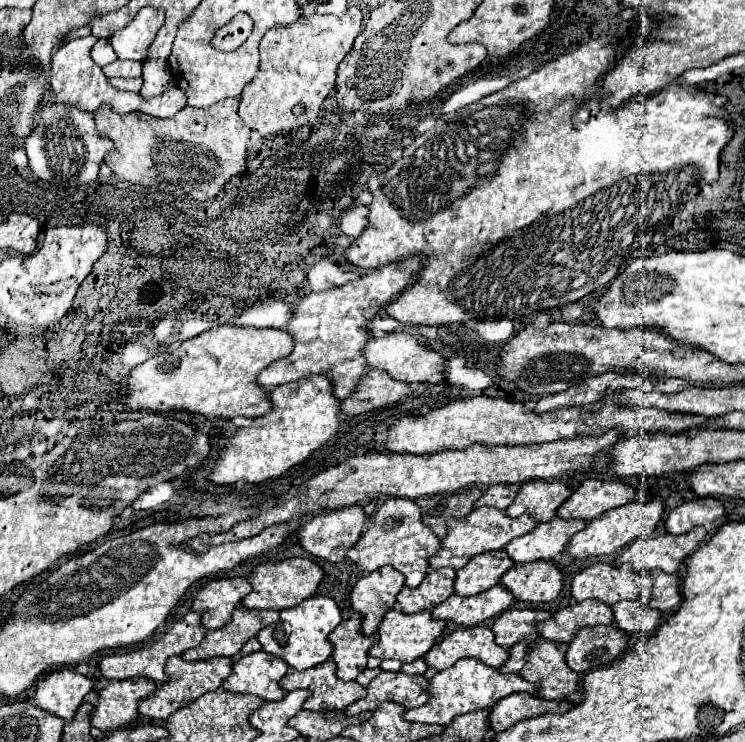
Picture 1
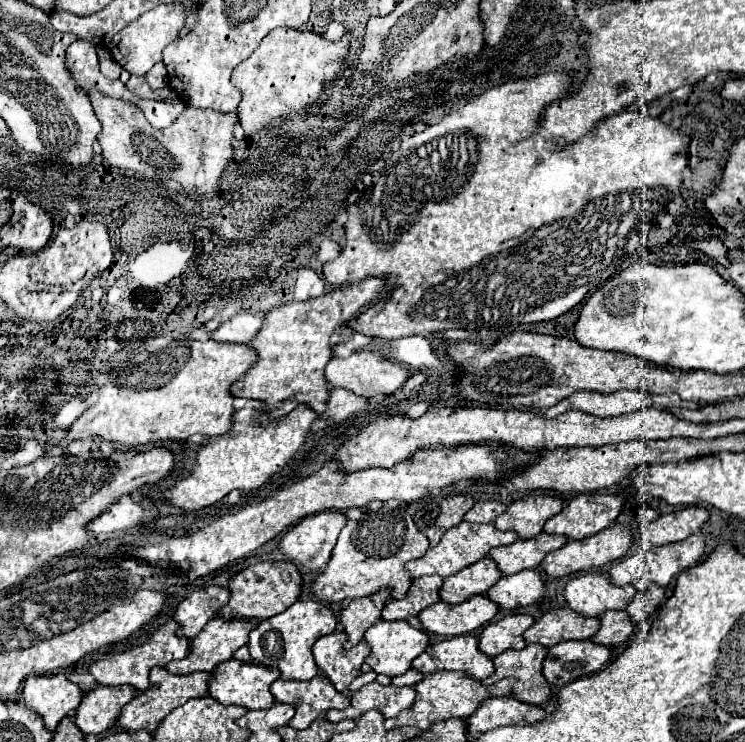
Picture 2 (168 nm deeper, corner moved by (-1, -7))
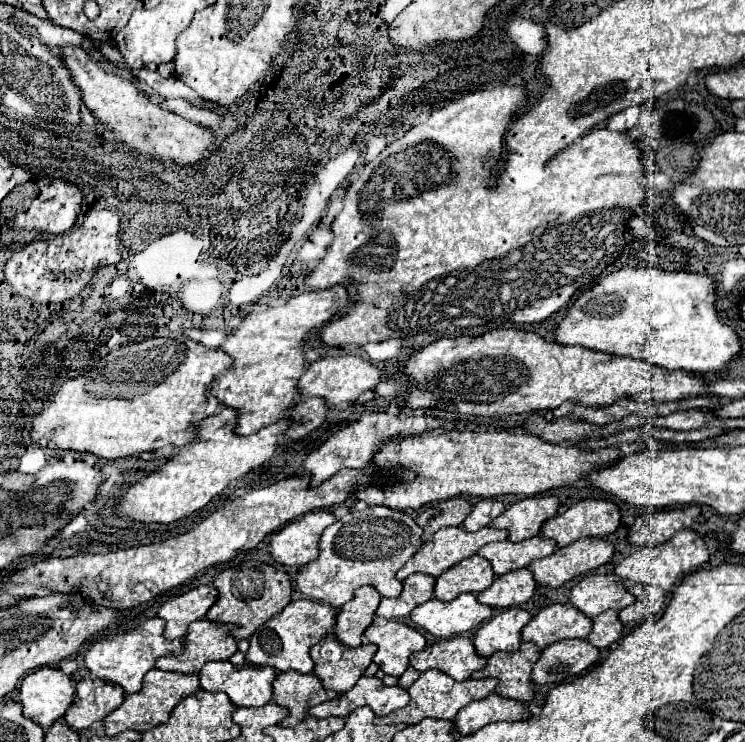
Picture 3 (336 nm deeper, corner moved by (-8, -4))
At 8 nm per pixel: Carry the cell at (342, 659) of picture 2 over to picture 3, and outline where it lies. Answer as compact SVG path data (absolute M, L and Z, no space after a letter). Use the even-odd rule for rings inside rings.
M321 642L315 644L315 646L309 650L309 656L311 656L313 662L315 662L313 674L319 676L323 688L333 690L333 692L337 692L337 694L347 692L349 688L353 688L353 684L355 684L355 682L359 680L359 676L367 670L367 666L371 664L373 654L377 652L377 646L371 644L371 642L363 642L363 644L357 646L357 648L345 646L345 648L343 648L343 658L341 658L339 662L331 664L331 662L325 662L325 660L319 656L319 648L321 648Z

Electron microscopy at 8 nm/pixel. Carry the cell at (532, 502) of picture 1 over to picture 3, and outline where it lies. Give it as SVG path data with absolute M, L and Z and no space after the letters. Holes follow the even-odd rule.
M535 496L511 504L501 516L497 516L491 526L509 532L511 542L521 542L539 534L545 520L557 514L559 500L555 496Z

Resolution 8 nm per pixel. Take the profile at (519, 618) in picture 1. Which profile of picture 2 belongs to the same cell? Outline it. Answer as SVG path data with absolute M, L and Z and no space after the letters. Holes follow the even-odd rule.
M508 615L496 623L490 623L480 635L480 651L496 657L506 649L522 649L526 645L522 633L532 623L534 617L530 615Z

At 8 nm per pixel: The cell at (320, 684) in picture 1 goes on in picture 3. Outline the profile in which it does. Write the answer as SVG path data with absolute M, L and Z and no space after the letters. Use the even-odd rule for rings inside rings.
M279 672L273 682L273 700L275 704L289 710L285 720L279 726L295 726L305 716L307 710L315 704L321 704L329 698L337 698L335 692L323 690L321 680L315 674L299 674L299 672Z

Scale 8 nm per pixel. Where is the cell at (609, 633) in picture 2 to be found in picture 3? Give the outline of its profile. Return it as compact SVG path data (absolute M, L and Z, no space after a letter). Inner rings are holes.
M613 610L601 612L599 616L593 618L593 630L587 636L587 642L599 650L609 648L613 642L617 642L621 638L621 630L623 630L623 624L619 622L617 612L613 612Z

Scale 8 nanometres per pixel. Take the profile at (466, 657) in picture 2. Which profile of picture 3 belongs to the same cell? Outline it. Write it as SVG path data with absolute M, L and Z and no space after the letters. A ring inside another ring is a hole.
M455 636L447 640L437 640L421 652L409 658L409 664L419 670L441 670L453 680L467 680L475 670L485 668L487 660L477 656L473 642L467 636Z

